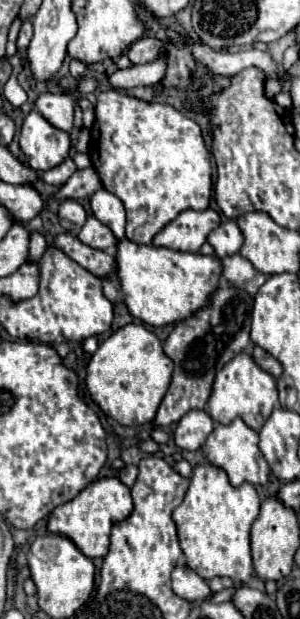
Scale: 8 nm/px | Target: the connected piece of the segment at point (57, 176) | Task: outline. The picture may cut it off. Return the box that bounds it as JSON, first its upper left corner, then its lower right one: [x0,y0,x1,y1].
[42,159,76,187]

